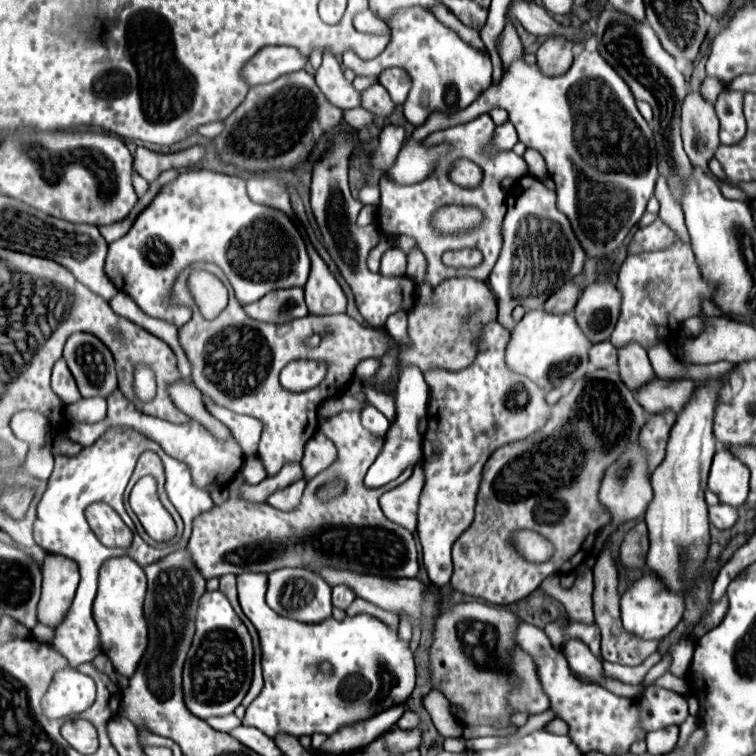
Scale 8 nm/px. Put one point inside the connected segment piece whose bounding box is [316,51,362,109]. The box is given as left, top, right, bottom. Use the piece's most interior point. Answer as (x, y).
(330, 79)

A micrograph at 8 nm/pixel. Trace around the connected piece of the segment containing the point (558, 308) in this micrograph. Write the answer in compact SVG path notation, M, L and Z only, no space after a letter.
M568 281L568 283L564 283L564 287L560 287L560 291L550 295L544 309L550 313L558 313L558 315L560 313L572 313L576 303L578 303L580 293L582 293L580 285L576 285L574 281Z

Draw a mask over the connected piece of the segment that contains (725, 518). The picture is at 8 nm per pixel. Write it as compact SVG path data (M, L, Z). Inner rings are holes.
M714 505L708 507L710 513L710 523L716 529L730 529L736 523L736 509L728 507L728 505Z

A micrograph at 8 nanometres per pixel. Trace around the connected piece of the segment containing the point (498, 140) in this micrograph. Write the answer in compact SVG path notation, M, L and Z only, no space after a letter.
M510 121L502 123L496 127L496 133L494 133L494 145L496 145L496 153L502 153L502 151L510 151L518 141L518 135L516 135L516 129L512 127Z

